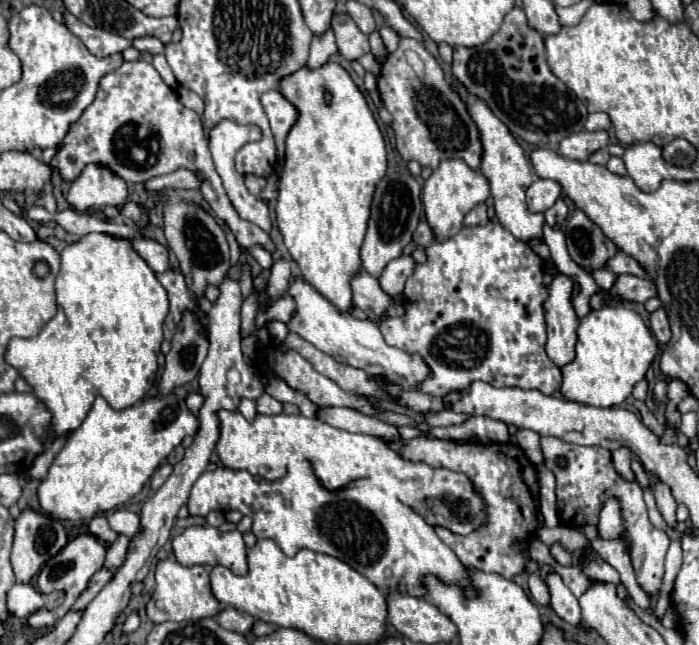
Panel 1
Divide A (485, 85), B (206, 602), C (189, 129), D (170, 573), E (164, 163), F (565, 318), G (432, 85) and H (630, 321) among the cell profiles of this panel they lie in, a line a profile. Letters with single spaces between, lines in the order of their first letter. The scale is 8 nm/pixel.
A
B D
C E
F
G
H

